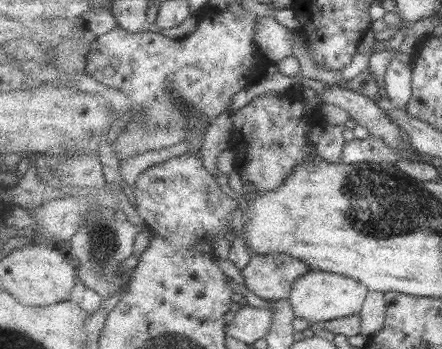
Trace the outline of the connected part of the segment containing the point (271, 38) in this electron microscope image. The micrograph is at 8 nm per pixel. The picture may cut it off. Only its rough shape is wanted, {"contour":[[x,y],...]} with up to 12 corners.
{"contour":[[259,16],[255,43],[277,64],[293,56],[293,35],[271,16]]}

